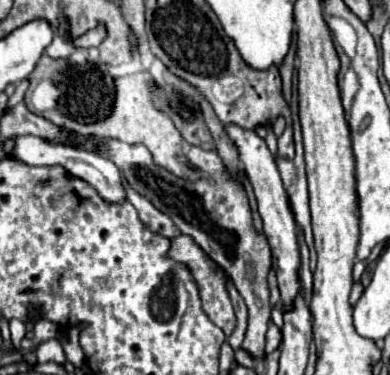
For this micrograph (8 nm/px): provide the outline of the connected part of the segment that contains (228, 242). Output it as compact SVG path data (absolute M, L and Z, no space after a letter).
M83 136L85 140L95 140L93 152L111 160L119 172L127 178L127 184L135 188L143 198L147 198L157 210L167 214L173 224L189 234L231 278L239 294L243 296L249 308L249 328L243 340L243 348L263 358L265 352L265 332L269 326L269 288L267 288L267 272L271 270L271 250L263 232L257 232L253 226L249 200L243 184L227 172L223 160L217 152L207 152L197 146L189 150L189 160L199 168L201 180L189 182L171 174L153 162L151 152L143 144L125 144L115 138L101 136Z

